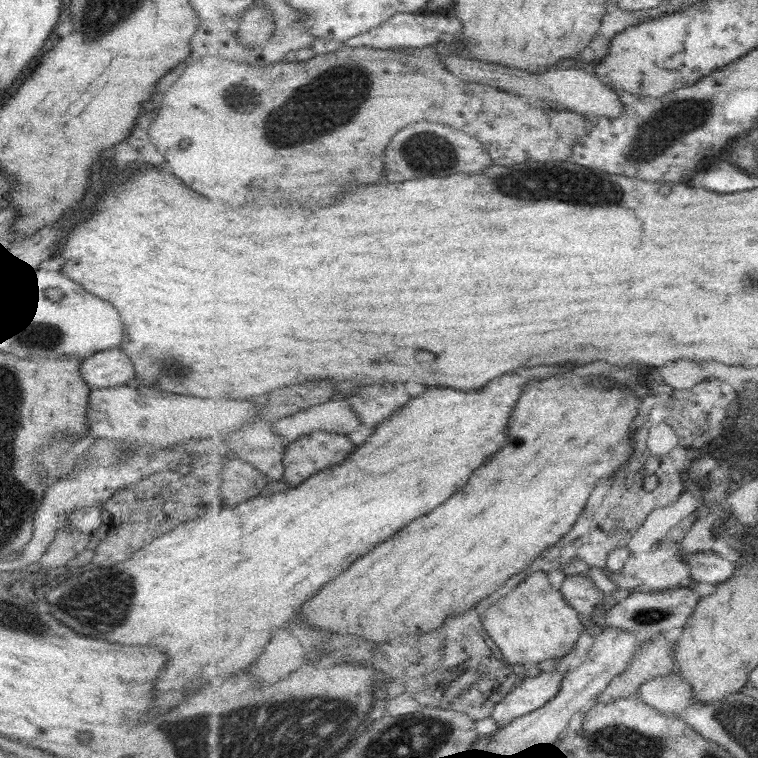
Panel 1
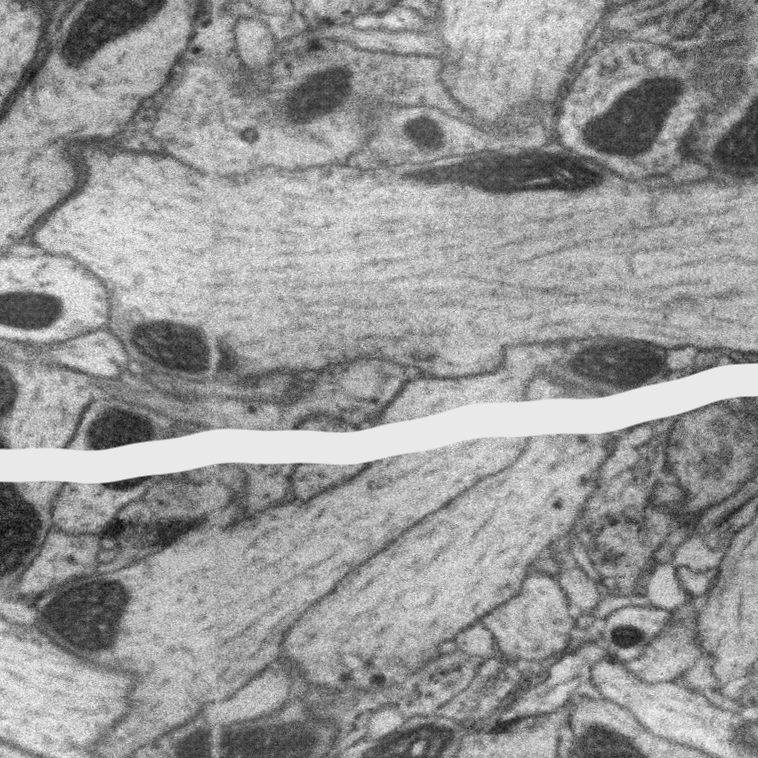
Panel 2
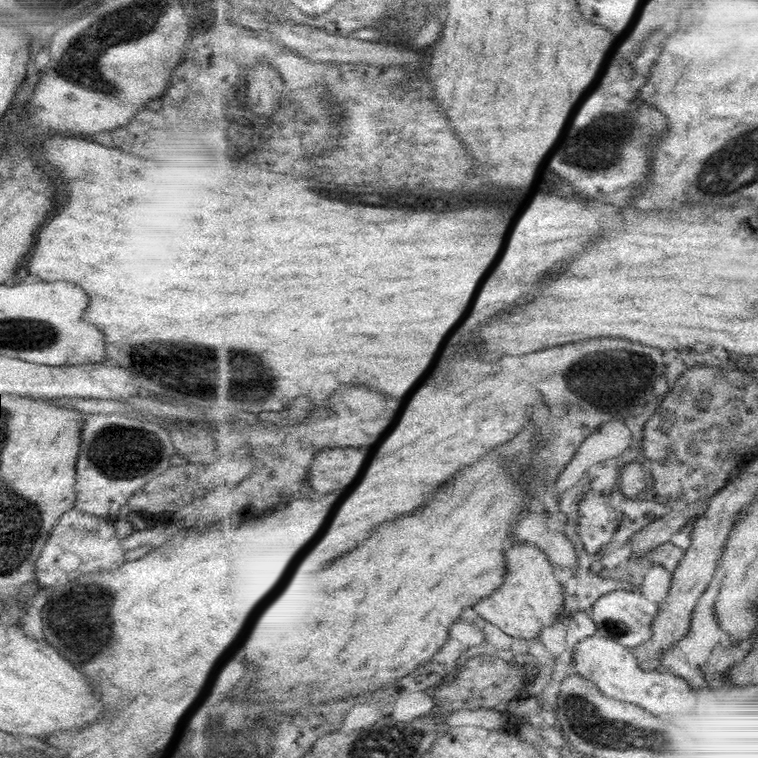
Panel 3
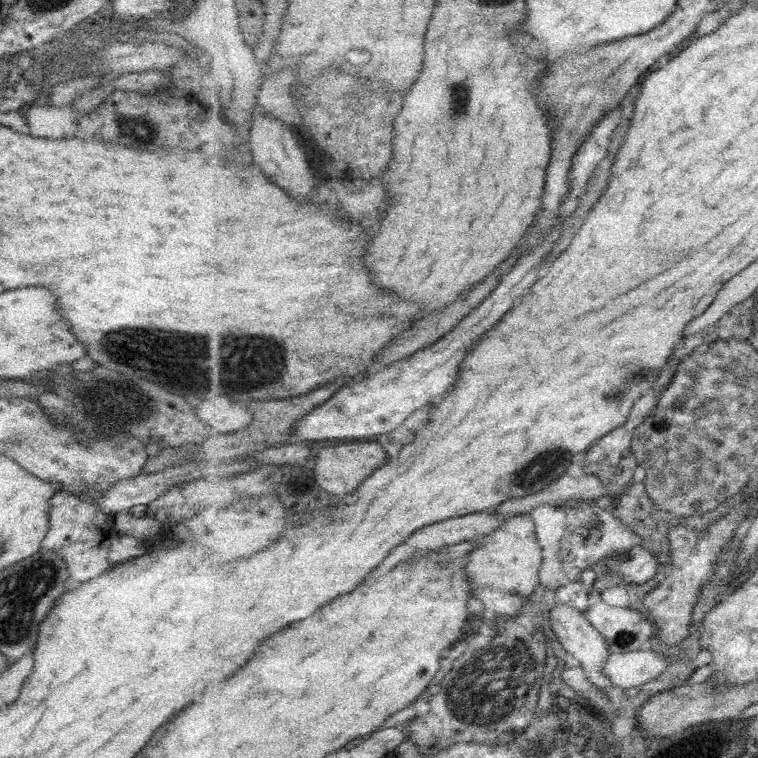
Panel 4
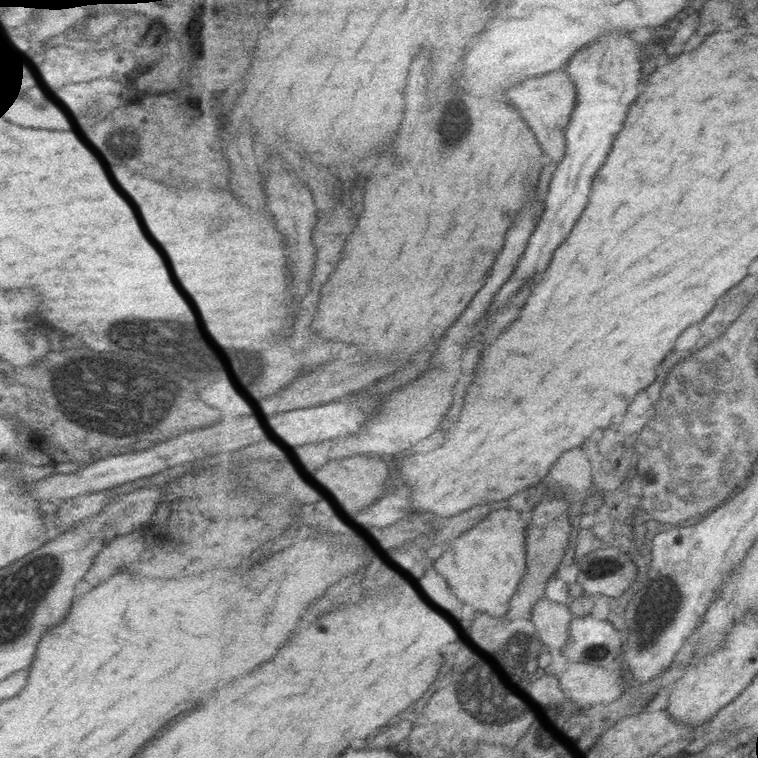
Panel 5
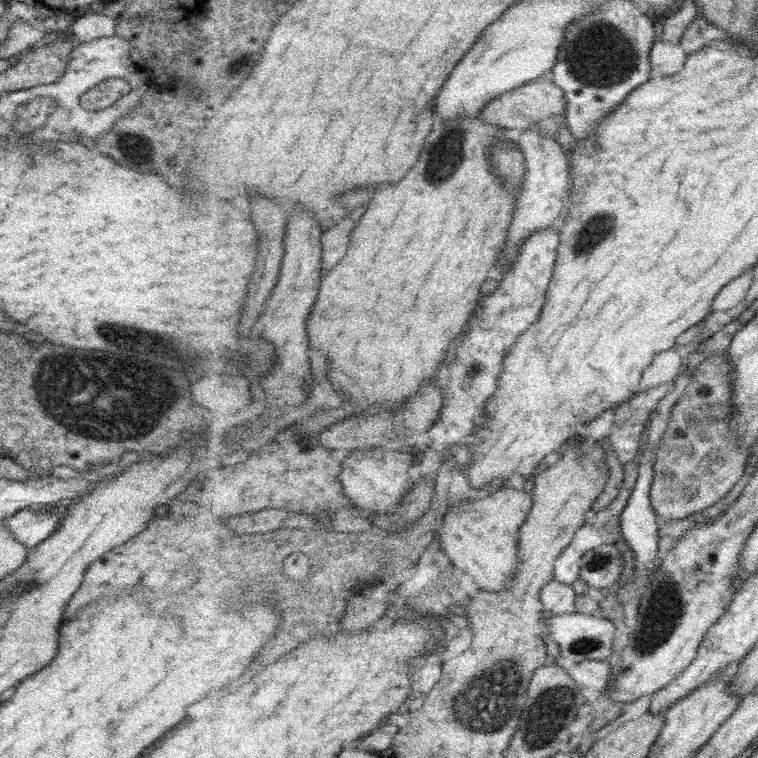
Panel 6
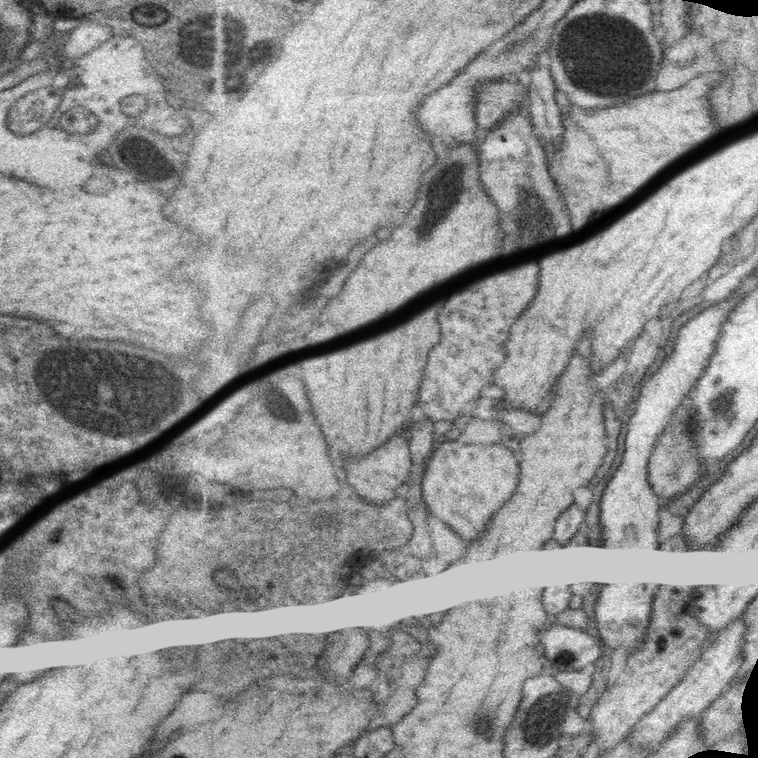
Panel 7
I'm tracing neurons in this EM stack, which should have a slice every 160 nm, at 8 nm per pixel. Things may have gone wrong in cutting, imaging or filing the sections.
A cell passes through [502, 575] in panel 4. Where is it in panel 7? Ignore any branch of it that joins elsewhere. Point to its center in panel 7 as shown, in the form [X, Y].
[465, 485]

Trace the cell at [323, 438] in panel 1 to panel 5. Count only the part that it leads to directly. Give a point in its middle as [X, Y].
[349, 485]

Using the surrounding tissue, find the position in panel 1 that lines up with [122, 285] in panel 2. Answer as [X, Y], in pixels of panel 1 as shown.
[125, 306]

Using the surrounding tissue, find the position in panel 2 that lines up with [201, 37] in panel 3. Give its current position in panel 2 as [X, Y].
[197, 31]

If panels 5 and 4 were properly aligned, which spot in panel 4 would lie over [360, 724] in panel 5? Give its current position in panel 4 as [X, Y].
[352, 730]

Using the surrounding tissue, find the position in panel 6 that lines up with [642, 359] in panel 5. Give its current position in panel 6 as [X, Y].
[646, 356]

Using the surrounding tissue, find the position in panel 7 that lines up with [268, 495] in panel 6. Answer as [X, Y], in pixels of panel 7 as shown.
[259, 471]

